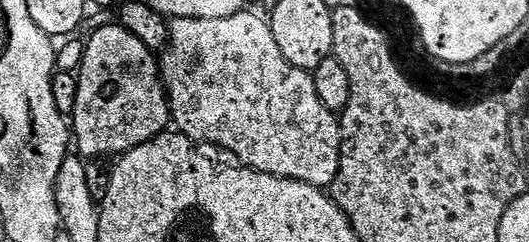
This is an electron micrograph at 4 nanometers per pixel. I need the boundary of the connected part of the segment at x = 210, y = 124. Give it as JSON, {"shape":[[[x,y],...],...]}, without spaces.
{"shape":[[[266,17],[251,18],[247,22],[247,30],[242,30],[235,20],[221,19],[174,19],[169,26],[169,45],[166,47],[167,55],[161,58],[161,77],[165,83],[165,89],[169,95],[173,122],[182,133],[192,140],[208,138],[219,146],[228,146],[231,150],[240,150],[245,157],[251,158],[250,165],[254,169],[262,170],[265,174],[276,174],[278,178],[296,178],[299,182],[308,182],[310,186],[327,188],[330,182],[334,183],[339,177],[338,149],[334,150],[323,138],[318,138],[313,131],[307,130],[307,126],[295,115],[295,90],[291,87],[291,74],[293,68],[283,58],[281,48],[277,48],[277,40],[273,40],[270,21]]]}

